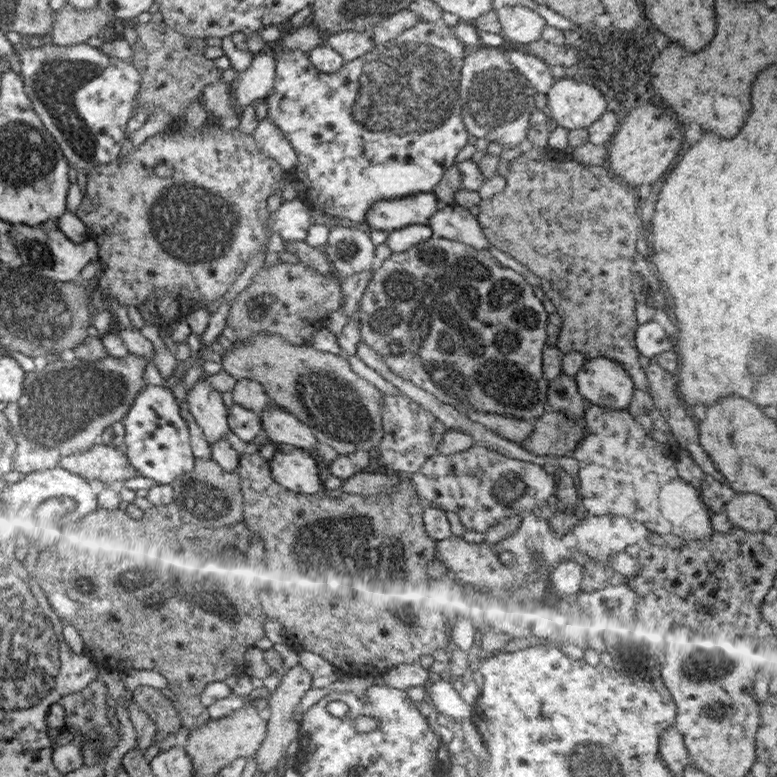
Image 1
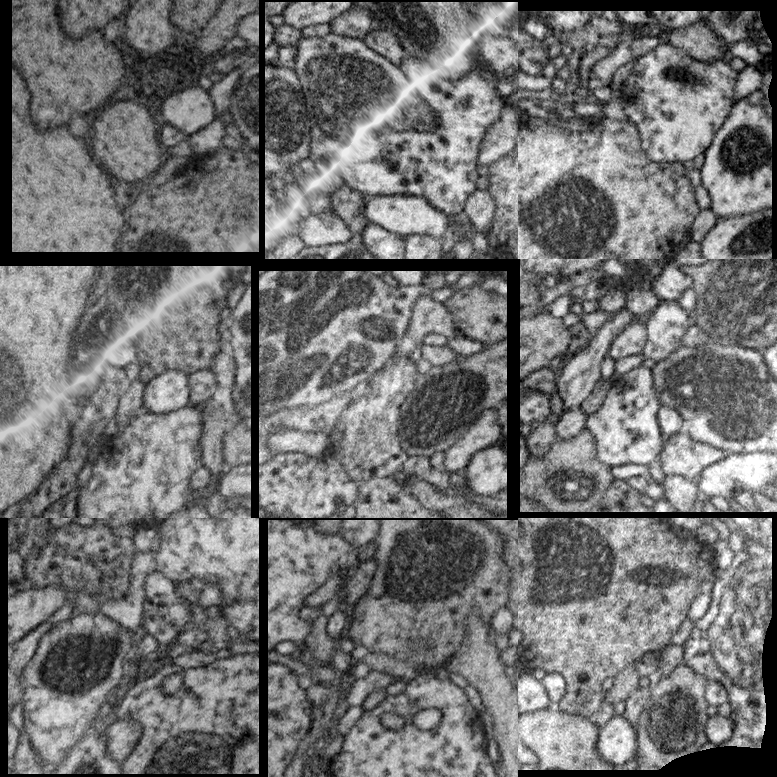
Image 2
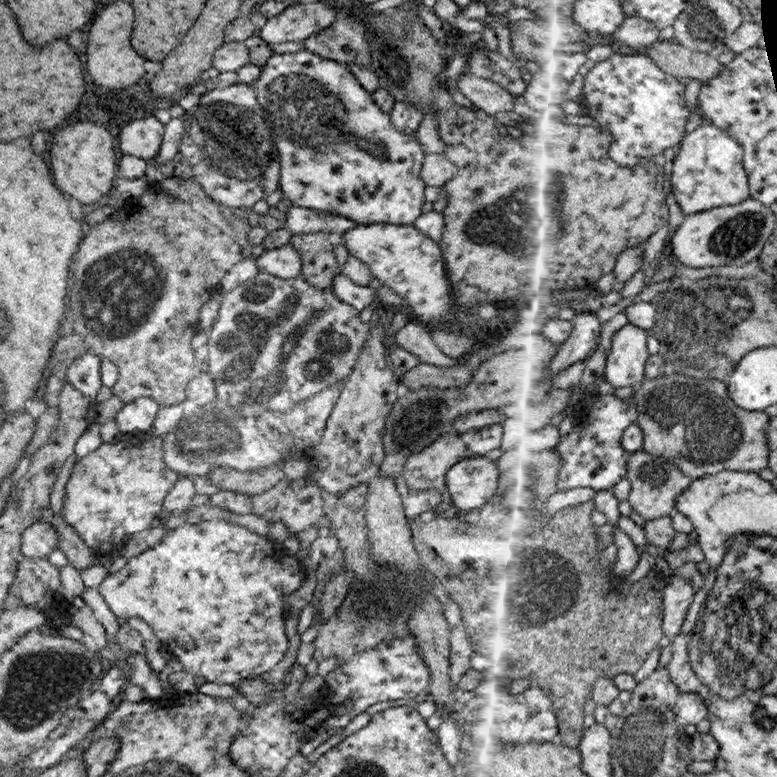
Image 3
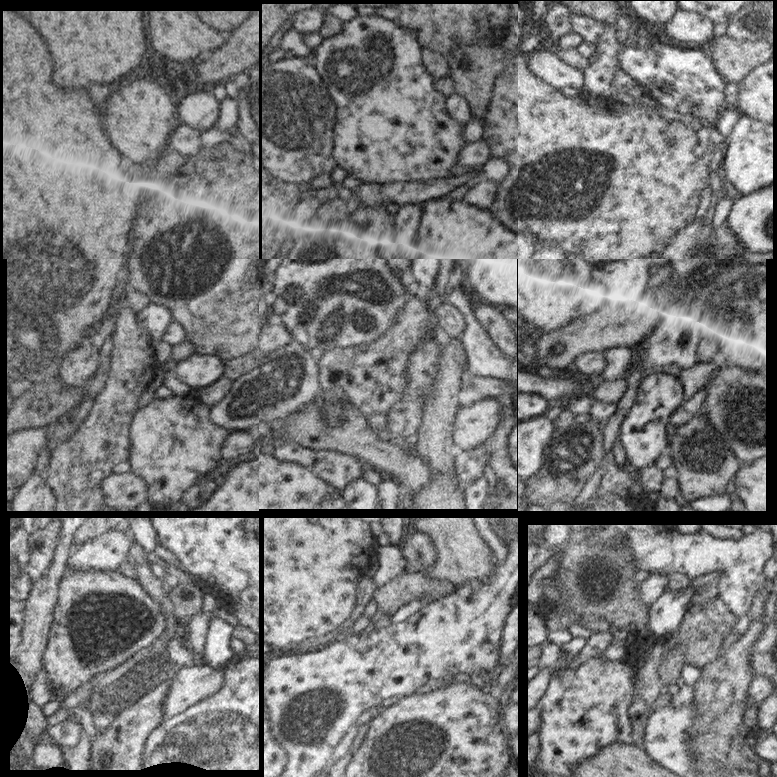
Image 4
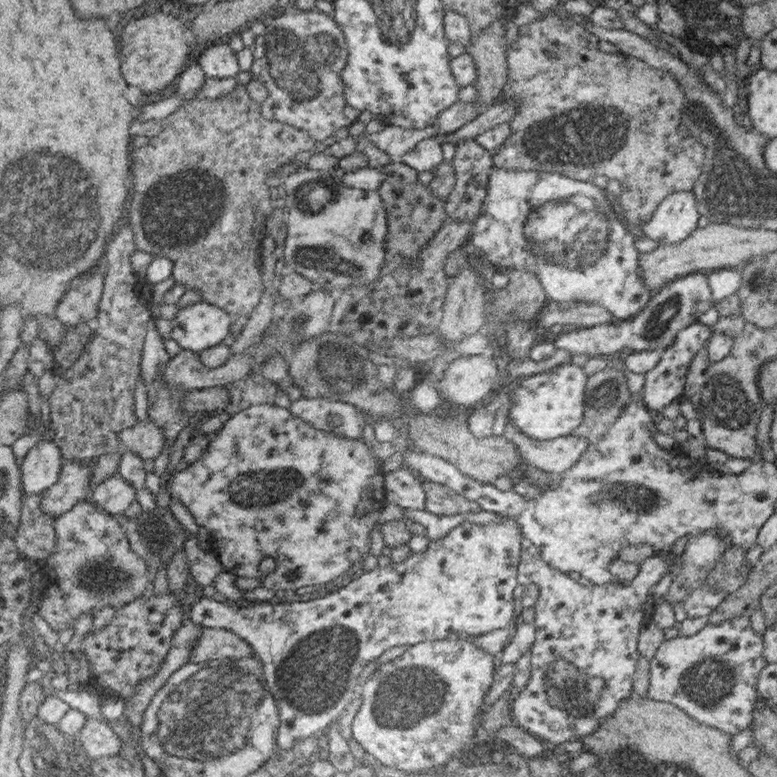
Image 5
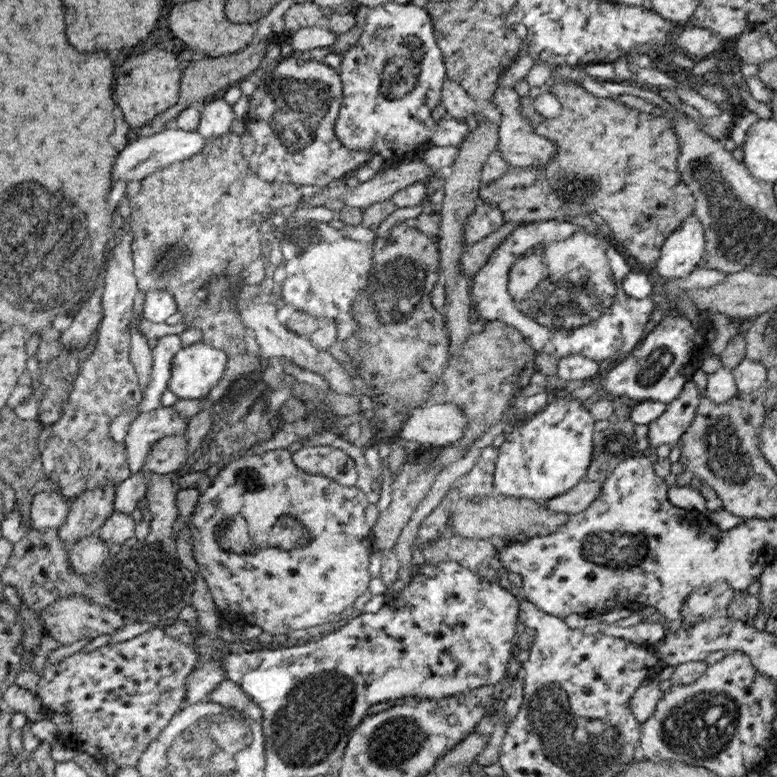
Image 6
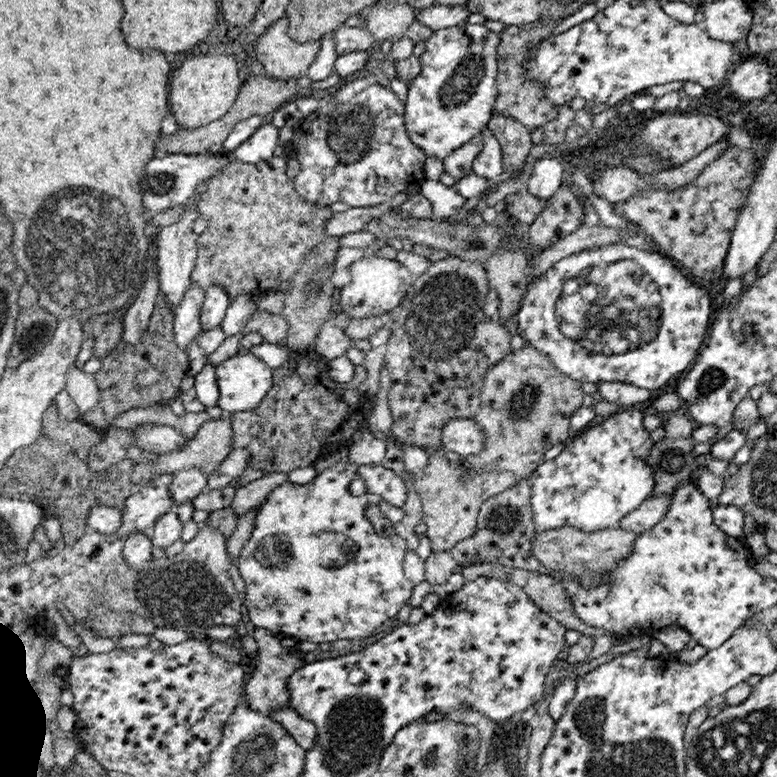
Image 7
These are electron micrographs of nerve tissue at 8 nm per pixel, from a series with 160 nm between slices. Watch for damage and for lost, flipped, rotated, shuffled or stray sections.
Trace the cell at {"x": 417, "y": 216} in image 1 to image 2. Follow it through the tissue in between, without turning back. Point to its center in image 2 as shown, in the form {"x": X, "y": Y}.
{"x": 409, "y": 216}

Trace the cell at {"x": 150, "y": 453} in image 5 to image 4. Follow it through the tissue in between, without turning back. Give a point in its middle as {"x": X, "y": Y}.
{"x": 122, "y": 491}

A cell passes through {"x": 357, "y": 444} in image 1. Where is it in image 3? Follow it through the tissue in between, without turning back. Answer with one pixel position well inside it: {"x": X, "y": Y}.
{"x": 417, "y": 420}

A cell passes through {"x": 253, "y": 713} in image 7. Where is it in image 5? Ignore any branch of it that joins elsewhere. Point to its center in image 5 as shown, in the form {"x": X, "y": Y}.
{"x": 214, "y": 722}

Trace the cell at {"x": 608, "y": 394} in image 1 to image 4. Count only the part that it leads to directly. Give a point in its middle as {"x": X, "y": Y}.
{"x": 201, "y": 370}

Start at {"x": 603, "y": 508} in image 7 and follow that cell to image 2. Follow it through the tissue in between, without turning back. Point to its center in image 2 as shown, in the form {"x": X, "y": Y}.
{"x": 492, "y": 471}

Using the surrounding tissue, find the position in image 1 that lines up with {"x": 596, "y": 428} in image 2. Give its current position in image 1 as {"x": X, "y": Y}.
{"x": 183, "y": 440}

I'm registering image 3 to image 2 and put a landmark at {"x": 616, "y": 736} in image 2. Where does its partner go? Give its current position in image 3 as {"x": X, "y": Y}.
{"x": 582, "y": 762}

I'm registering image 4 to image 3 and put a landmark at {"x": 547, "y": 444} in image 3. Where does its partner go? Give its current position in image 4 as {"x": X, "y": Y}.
{"x": 590, "y": 424}

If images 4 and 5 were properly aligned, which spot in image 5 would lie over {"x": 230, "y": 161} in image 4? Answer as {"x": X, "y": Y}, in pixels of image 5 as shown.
{"x": 241, "y": 105}

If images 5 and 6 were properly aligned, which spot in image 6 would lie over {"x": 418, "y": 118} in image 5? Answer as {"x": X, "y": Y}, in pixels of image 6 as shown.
{"x": 410, "y": 167}

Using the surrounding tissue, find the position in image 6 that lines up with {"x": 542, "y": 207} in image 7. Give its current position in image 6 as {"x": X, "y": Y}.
{"x": 494, "y": 184}

